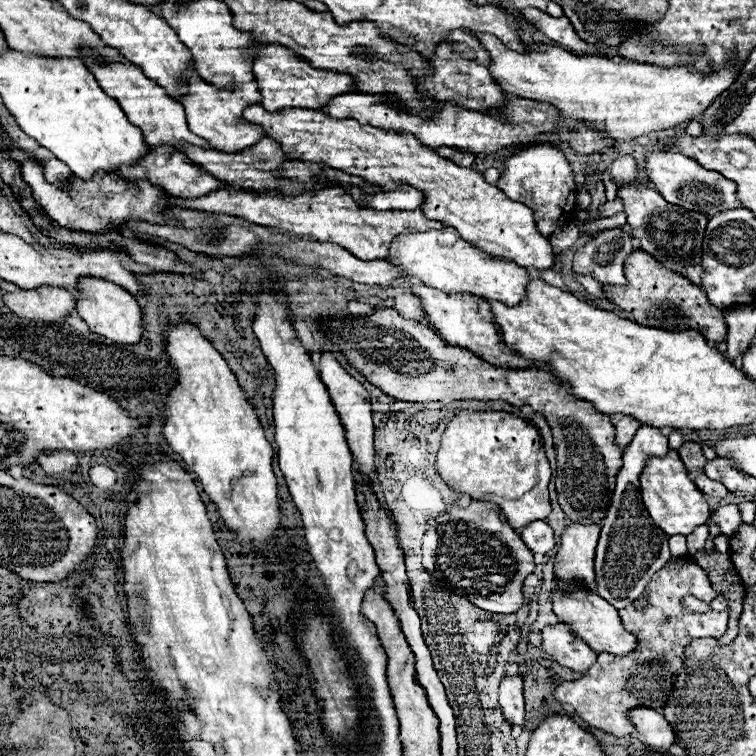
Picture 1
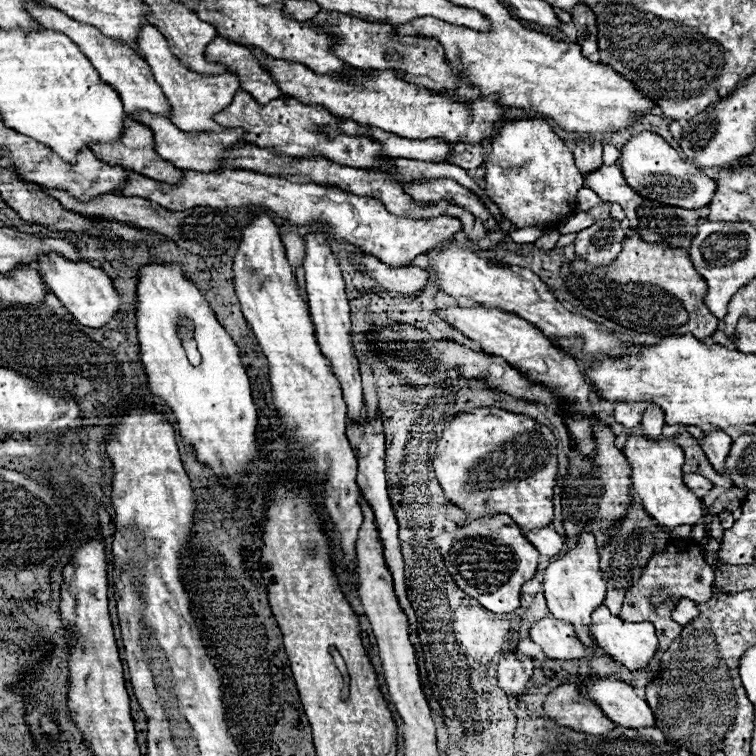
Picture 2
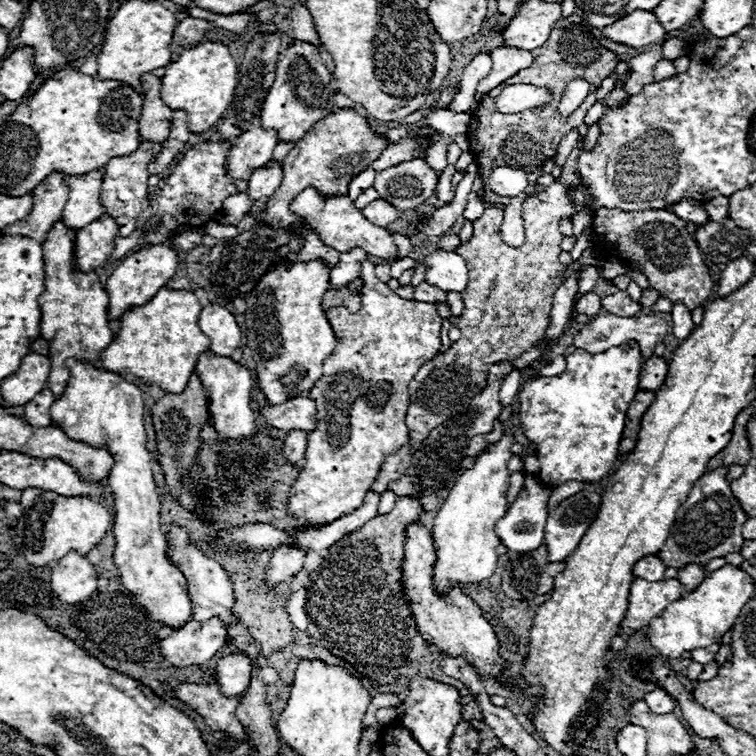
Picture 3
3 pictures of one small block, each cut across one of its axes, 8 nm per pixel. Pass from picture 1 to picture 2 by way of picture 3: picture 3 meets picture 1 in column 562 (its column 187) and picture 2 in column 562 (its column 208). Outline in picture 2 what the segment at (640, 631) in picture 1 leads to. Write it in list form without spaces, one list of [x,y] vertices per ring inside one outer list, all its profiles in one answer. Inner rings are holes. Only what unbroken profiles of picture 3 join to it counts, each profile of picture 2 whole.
[[[578,682],[554,688],[544,700],[544,712],[558,726],[588,734],[606,734],[614,728],[594,702],[578,692]]]

